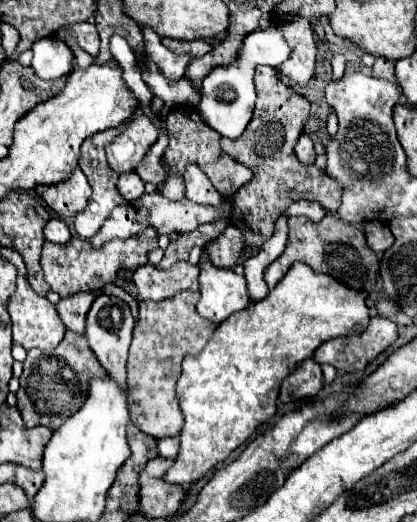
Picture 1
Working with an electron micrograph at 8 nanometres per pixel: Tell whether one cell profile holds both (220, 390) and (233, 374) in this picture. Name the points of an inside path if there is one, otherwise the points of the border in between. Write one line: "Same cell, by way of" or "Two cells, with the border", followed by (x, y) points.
Same cell, by way of (222, 380)

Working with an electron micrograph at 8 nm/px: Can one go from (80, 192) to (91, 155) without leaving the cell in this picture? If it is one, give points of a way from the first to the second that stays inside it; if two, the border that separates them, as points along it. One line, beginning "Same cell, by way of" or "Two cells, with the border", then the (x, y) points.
Two cells, with the border (71, 220), (80, 211), (85, 209), (85, 204), (88, 204), (88, 199), (91, 197), (91, 187), (88, 183), (88, 178), (79, 166)

